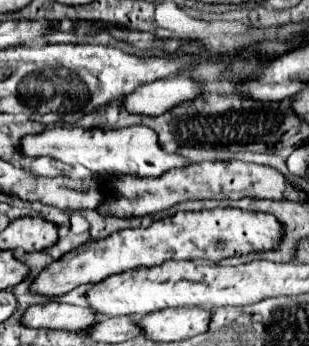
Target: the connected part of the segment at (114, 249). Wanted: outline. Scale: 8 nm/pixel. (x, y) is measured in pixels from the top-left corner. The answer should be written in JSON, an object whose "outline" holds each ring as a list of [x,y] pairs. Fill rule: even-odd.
{"outline":[[[214,208],[202,212],[176,212],[170,218],[156,220],[148,228],[120,230],[104,240],[94,240],[78,246],[46,266],[32,282],[30,292],[46,298],[68,294],[76,286],[94,284],[106,276],[140,268],[158,266],[166,260],[206,260],[220,262],[230,256],[242,256],[250,252],[272,250],[282,240],[282,224],[274,216],[264,212],[248,212],[238,208]]]}

